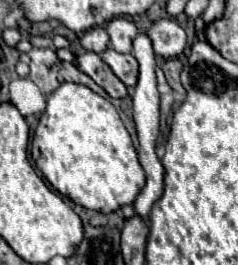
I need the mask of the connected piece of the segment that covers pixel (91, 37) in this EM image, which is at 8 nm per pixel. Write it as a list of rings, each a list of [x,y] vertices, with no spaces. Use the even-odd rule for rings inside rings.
[[[93,27],[89,31],[85,31],[85,35],[81,37],[81,45],[83,49],[87,51],[95,51],[95,53],[101,53],[107,49],[109,45],[109,35],[103,27]]]

